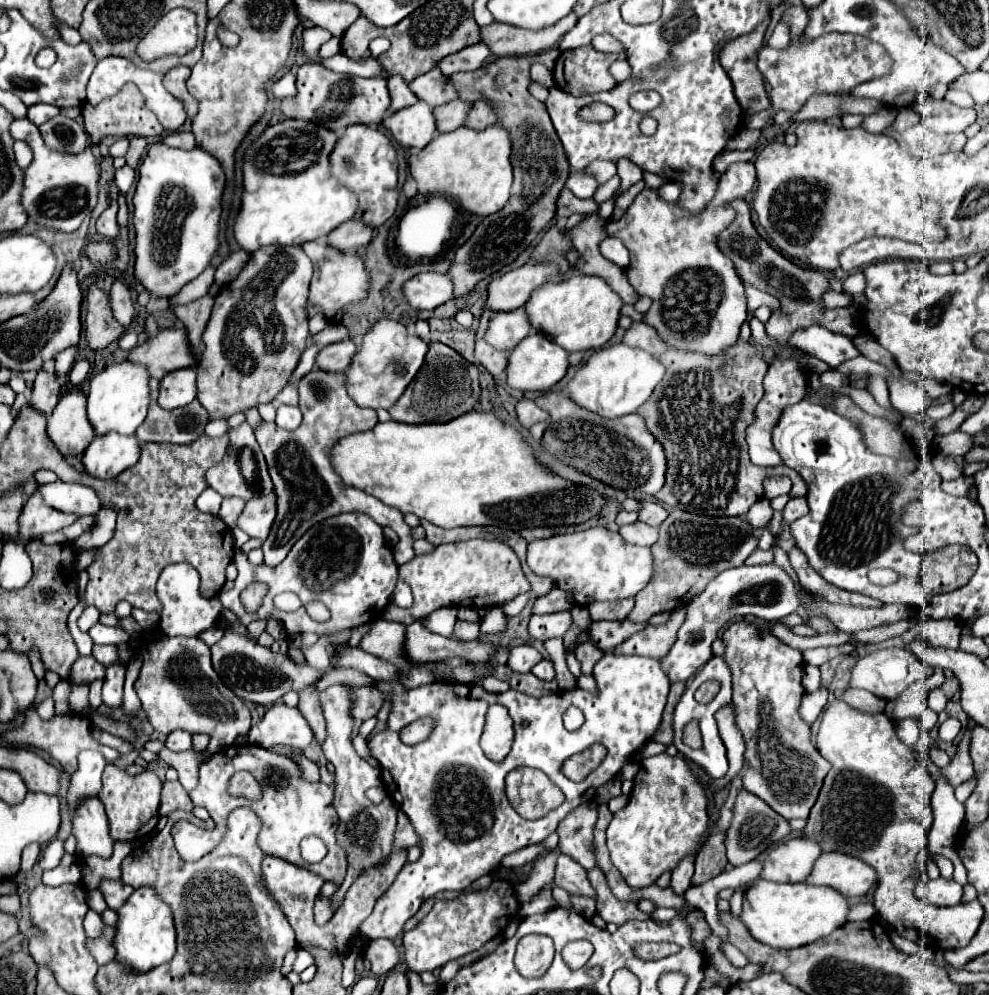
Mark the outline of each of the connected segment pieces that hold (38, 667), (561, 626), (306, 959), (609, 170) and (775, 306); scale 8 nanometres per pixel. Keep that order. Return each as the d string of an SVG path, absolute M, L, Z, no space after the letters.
M33 648L29 653L27 653L27 656L29 657L32 669L36 675L36 677L39 680L44 679L46 669L44 668L44 665L40 658L40 653L37 649Z
M551 613L551 615L531 615L529 619L529 635L533 639L545 641L551 637L563 637L563 633L571 627L571 613Z
M299 951L299 957L297 957L295 965L293 965L293 971L301 973L301 971L305 971L309 965L313 965L313 963L315 963L315 959L311 957L311 953L307 953L307 951Z
M593 161L593 163L587 165L581 173L593 175L593 179L597 179L597 183L603 185L603 183L607 183L607 181L617 173L617 167L615 167L615 163L611 163L611 161Z
M747 287L745 295L747 295L747 307L749 307L749 311L755 311L757 307L763 307L763 305L769 307L771 313L779 311L779 301L775 297L771 297L769 293L763 293L763 291L755 289L755 287Z

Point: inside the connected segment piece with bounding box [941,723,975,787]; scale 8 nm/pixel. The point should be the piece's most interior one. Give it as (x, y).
(960, 769)

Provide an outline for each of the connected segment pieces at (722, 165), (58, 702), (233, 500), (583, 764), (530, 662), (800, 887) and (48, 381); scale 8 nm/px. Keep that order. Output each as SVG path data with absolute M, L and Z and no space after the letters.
M747 149L747 151L723 151L719 155L719 159L713 161L713 169L717 173L725 173L725 169L731 163L737 163L737 161L753 161L753 157L755 157L755 151L753 149Z
M61 679L53 689L53 701L55 701L55 715L63 715L65 711L69 711L69 683L65 679Z
M223 497L223 503L221 503L221 511L219 511L219 517L233 529L235 525L235 517L239 515L239 511L243 511L241 507L245 507L245 501L241 497Z
M596 743L582 753L577 753L571 756L571 759L567 759L563 765L563 773L571 781L580 782L600 765L606 754L606 748Z
M521 645L521 647L513 647L507 659L507 667L511 667L517 673L529 673L533 669L535 663L539 663L543 659L543 655L531 647L531 645Z
M765 879L753 881L745 889L745 903L739 919L759 943L775 949L795 949L809 945L845 925L849 901L831 887L809 883L773 883Z
M39 371L33 385L33 397L29 403L43 413L51 413L59 401L61 389L63 383L53 371Z

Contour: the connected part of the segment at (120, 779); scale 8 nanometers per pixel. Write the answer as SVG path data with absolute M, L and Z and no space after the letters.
M107 765L103 771L103 789L99 799L103 801L107 811L111 839L135 841L139 837L145 837L149 831L153 831L159 821L159 795L161 795L161 781L153 771L145 769L143 773L131 777L123 769L115 765Z

